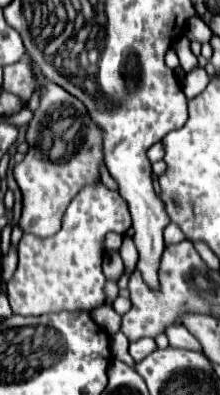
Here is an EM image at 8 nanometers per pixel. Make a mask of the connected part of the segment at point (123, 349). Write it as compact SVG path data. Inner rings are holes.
M117 333L117 335L113 335L111 337L111 351L113 351L113 357L117 357L117 359L121 359L123 363L127 363L129 367L133 367L133 359L131 359L131 355L129 355L129 351L127 351L127 343L129 343L129 339L123 335L123 333Z

